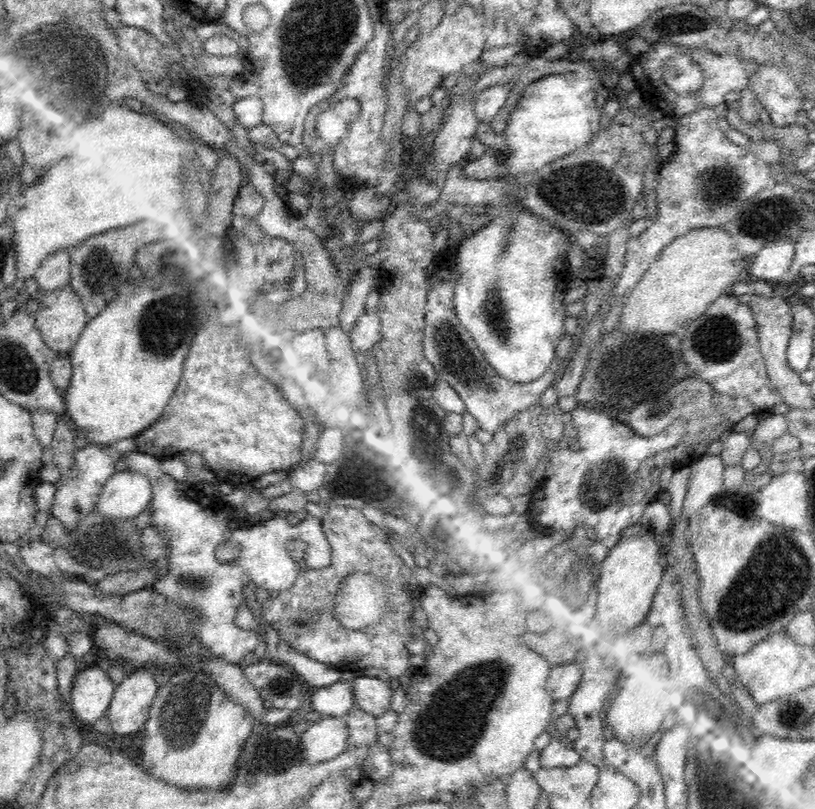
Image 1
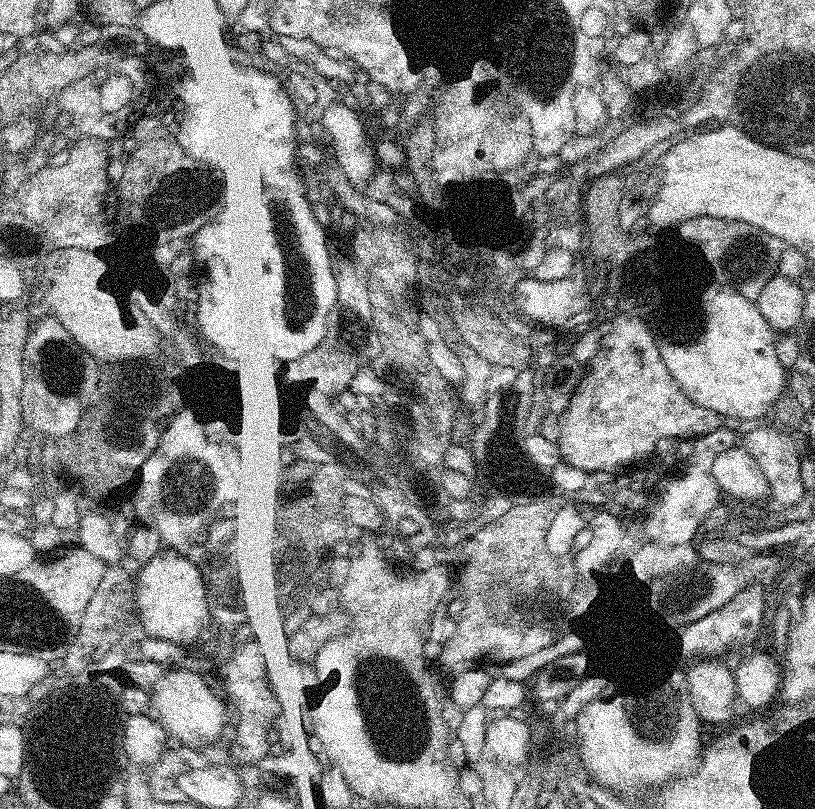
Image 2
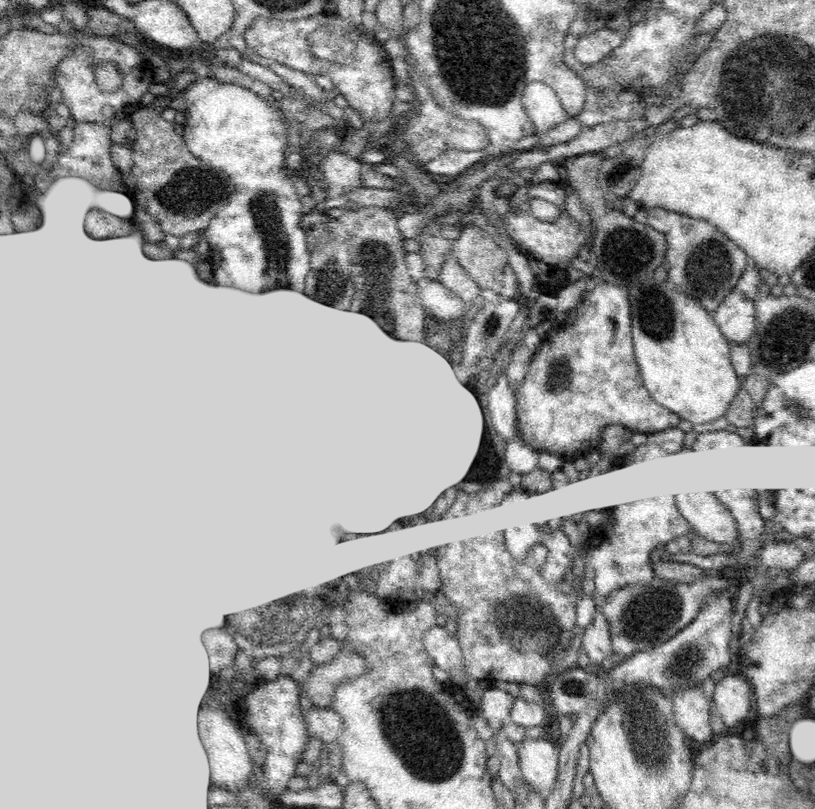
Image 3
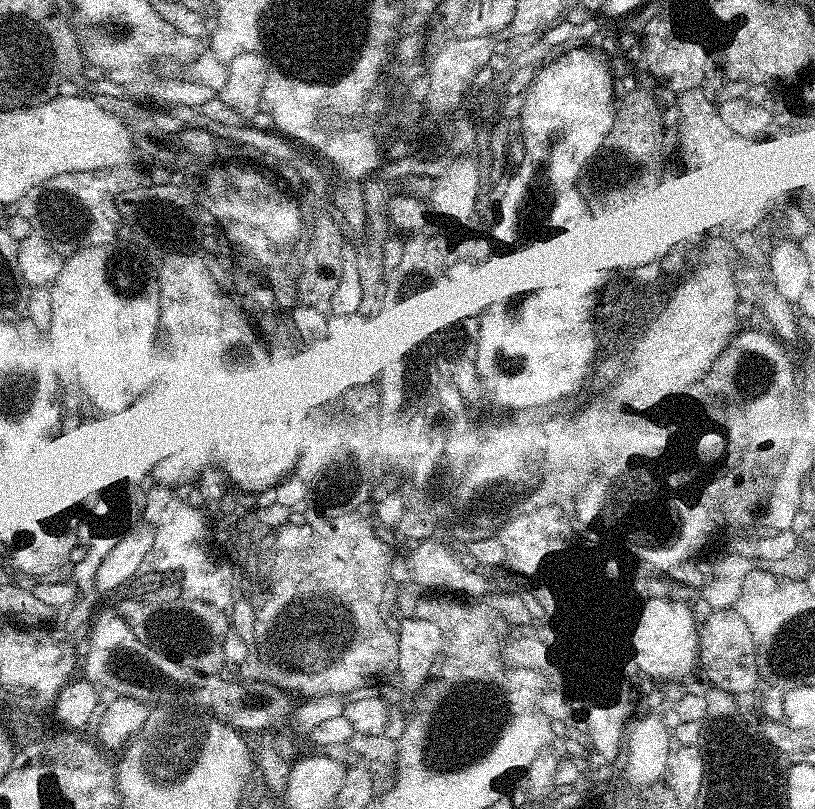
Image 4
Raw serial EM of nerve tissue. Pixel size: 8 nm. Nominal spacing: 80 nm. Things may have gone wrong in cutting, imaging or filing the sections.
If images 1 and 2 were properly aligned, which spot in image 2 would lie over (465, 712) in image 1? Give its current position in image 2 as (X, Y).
(384, 713)

